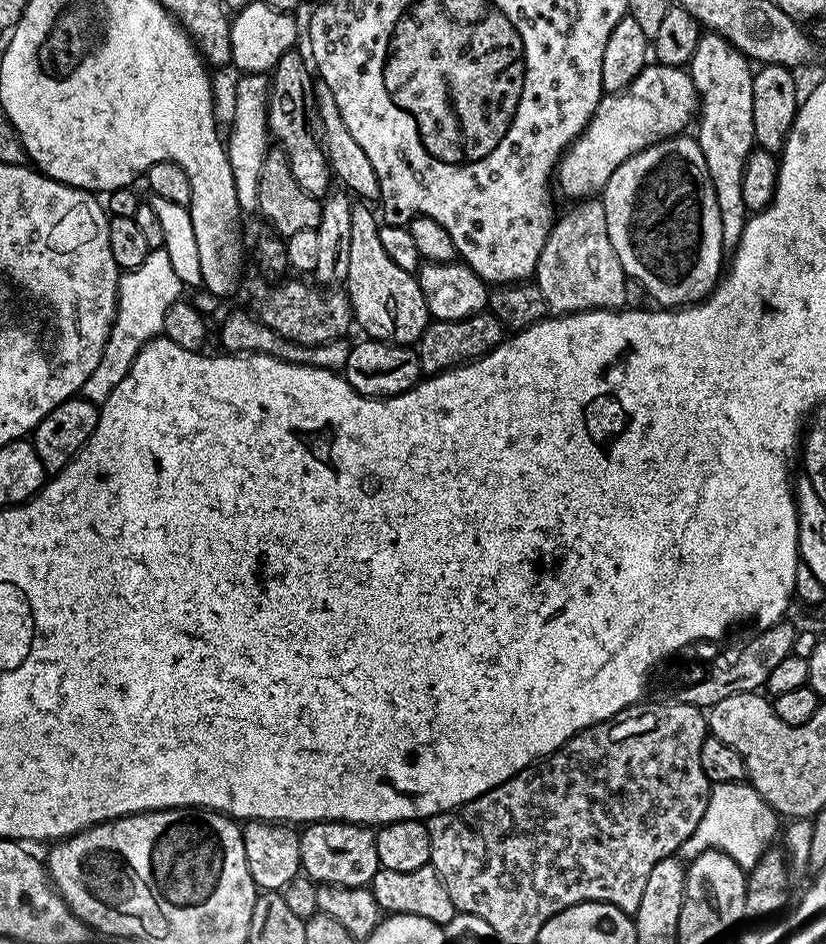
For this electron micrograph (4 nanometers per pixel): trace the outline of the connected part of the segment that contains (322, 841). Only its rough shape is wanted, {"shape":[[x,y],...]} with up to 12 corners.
{"shape":[[318,820],[299,833],[303,875],[371,885],[376,833]]}

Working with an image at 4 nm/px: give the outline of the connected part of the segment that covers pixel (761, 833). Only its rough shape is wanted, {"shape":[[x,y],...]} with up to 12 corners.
{"shape":[[745,781],[717,782],[677,855],[709,848],[751,870],[779,815]]}

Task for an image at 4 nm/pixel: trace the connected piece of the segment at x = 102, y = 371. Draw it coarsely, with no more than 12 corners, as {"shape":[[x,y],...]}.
{"shape":[[165,248],[121,275],[102,358],[82,389],[97,406],[181,299]]}

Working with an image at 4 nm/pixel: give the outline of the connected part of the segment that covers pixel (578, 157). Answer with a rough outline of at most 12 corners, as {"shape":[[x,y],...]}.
{"shape":[[649,62],[601,95],[555,183],[603,193],[634,154],[698,112],[691,75]]}

